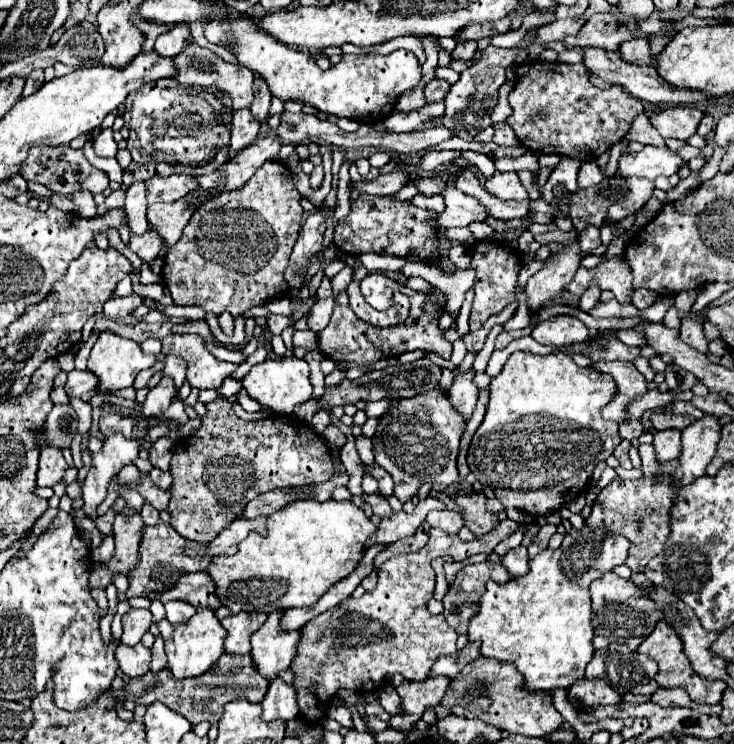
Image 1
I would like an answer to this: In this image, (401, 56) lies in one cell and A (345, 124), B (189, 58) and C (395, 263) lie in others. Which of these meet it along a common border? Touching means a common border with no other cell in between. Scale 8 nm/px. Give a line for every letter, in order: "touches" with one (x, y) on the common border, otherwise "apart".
A: touches (345, 117)
B: touches (248, 68)
C: apart

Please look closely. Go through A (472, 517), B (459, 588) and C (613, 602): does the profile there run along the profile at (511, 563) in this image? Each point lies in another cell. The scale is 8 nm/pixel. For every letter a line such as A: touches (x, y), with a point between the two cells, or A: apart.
A: apart
B: touches (506, 569)
C: apart

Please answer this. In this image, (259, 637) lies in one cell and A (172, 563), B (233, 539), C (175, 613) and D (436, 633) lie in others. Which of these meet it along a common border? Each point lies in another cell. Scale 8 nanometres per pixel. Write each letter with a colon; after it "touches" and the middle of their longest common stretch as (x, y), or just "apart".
A: apart
B: apart
C: apart
D: touches (296, 648)

